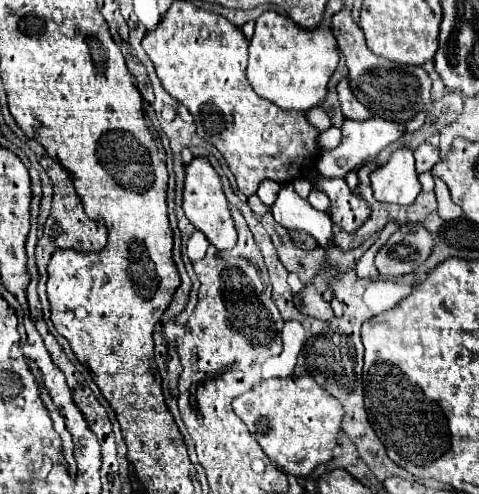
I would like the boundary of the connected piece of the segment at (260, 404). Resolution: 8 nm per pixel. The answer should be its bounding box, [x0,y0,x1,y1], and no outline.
[232,377,344,477]

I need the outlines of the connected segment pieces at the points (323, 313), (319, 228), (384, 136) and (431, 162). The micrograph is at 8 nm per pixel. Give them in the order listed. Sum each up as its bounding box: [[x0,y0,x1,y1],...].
[[294,285,334,321],[272,183,332,247],[316,117,406,177],[414,143,440,173]]

